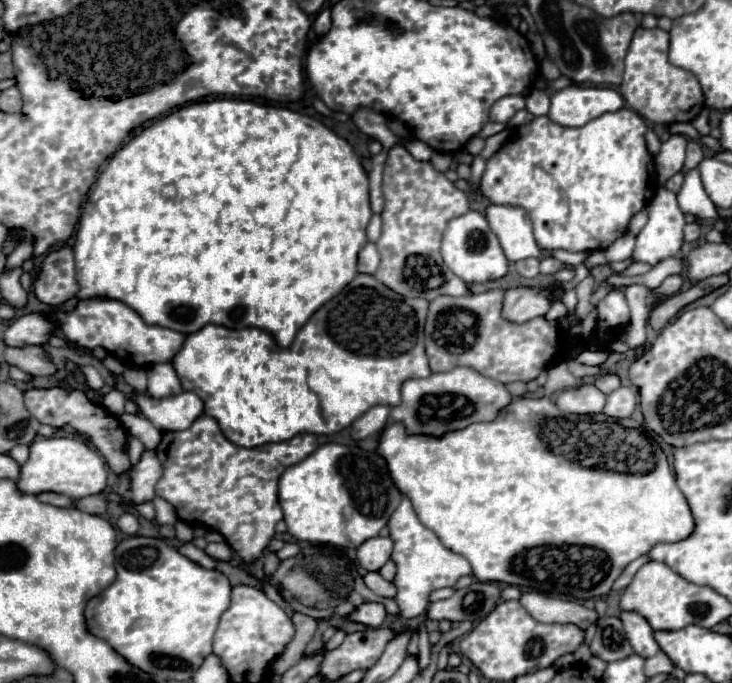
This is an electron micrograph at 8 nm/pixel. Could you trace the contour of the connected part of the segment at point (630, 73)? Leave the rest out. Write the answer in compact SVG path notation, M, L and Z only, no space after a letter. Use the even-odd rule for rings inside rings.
M638 27L634 39L626 53L624 81L620 93L630 109L652 123L670 123L678 113L678 121L692 121L704 107L704 97L696 77L668 61L668 33L662 29L642 29Z

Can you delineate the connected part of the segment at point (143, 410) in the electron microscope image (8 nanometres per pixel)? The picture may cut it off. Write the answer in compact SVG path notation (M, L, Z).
M182 391L180 395L166 399L138 395L136 405L140 415L150 419L160 431L184 431L202 415L200 397L190 391Z

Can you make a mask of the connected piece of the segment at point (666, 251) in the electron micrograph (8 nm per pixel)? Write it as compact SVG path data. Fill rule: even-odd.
M666 187L658 189L658 193L654 195L654 199L648 205L648 213L650 213L648 223L644 225L644 229L636 237L634 259L636 261L646 261L650 265L656 265L662 259L680 253L680 247L684 243L684 225L686 225L686 219L684 219L682 209L678 207L676 195L672 191L668 191Z

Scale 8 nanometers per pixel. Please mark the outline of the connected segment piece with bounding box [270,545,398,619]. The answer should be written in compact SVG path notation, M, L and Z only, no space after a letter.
M326 545L304 547L296 557L284 559L280 563L278 571L270 577L270 583L282 593L282 597L294 607L294 611L314 619L346 617L348 613L352 613L352 609L356 609L366 601L382 603L390 615L398 615L396 601L372 593L360 579L356 565L344 555L342 549L336 547L326 547Z

